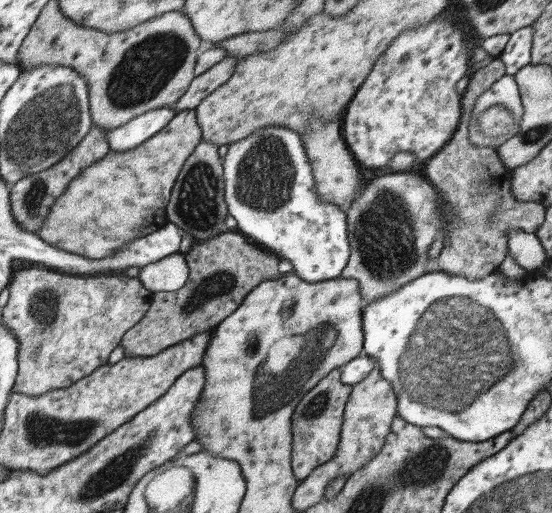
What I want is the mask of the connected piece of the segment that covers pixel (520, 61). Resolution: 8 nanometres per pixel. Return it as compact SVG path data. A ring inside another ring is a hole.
M532 26L522 27L511 33L499 56L504 62L506 75L514 76L518 70L531 64L532 37L534 37Z

